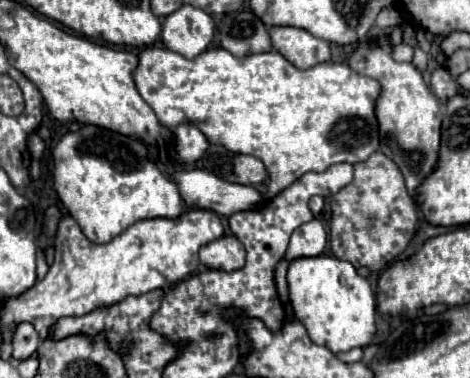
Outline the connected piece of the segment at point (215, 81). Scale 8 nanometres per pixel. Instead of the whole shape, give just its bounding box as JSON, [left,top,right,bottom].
[133,48,381,198]

